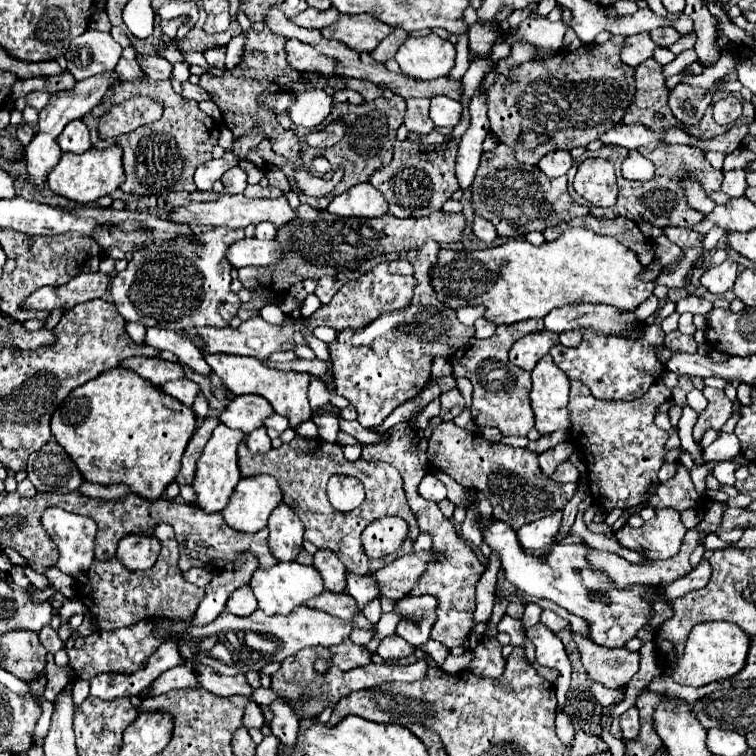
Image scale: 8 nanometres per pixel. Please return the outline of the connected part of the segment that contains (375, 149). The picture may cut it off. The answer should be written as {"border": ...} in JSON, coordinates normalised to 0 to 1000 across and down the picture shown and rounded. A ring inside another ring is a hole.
{"border":[[[521,127],[516,132],[511,130],[497,130],[495,135],[481,135],[481,138],[450,138],[442,135],[442,146],[439,151],[431,156],[431,161],[437,156],[442,159],[452,159],[458,164],[458,180],[442,190],[439,196],[423,196],[423,206],[431,209],[442,222],[455,220],[455,235],[452,241],[444,246],[444,251],[429,262],[397,262],[397,267],[410,270],[415,275],[434,275],[434,267],[439,259],[447,259],[452,254],[458,254],[460,249],[487,241],[489,230],[495,230],[503,220],[513,217],[519,212],[521,204],[521,188],[524,188],[524,172],[529,169],[532,159],[534,159],[534,146],[537,146],[537,132],[529,127]]]}

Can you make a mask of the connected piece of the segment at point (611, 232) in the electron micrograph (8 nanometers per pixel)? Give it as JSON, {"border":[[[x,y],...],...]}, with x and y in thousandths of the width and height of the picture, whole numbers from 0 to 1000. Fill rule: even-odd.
{"border":[[[772,286],[770,299],[786,304],[794,312],[812,312],[831,331],[841,333],[841,339],[852,347],[852,352],[857,352],[865,344],[862,320],[847,307],[847,302],[836,291],[831,291],[825,286],[817,286],[812,291],[802,291],[802,288],[794,291],[786,286]]]}

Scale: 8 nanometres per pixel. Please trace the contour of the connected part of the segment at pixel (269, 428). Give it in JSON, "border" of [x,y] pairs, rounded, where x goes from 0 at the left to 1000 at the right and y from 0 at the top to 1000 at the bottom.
{"border":[[[360,548],[349,556],[349,566],[357,579],[368,579],[381,566],[381,553],[376,553],[370,548]]]}

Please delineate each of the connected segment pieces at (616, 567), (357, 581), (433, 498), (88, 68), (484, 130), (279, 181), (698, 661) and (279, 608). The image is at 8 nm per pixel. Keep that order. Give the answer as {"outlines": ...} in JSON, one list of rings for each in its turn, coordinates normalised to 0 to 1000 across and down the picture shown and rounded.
{"outlines":[[[[923,696],[913,698],[913,701],[907,704],[907,709],[905,709],[905,720],[902,720],[897,735],[892,735],[892,738],[886,738],[886,741],[870,741],[870,743],[868,743],[868,741],[857,741],[857,743],[852,743],[852,746],[833,746],[833,743],[828,743],[825,738],[820,738],[820,735],[815,735],[815,733],[804,733],[804,730],[786,728],[786,725],[778,725],[778,738],[783,738],[783,746],[786,746],[788,751],[799,754],[817,775],[831,778],[831,775],[839,775],[839,772],[849,772],[849,775],[881,778],[881,775],[889,772],[894,765],[899,765],[902,759],[910,759],[910,757],[915,754],[910,738],[913,738],[913,733],[918,730],[918,725],[923,722],[923,717],[926,717],[934,706],[939,706],[939,701],[926,701]]],[[[459,757],[458,778],[458,783],[472,795],[476,808],[493,792],[501,790],[501,774],[492,759],[474,762]]],[[[563,627],[553,643],[553,653],[561,659],[561,661],[569,661],[569,664],[582,664],[590,659],[590,643],[574,630],[574,627]]],[[[114,40],[108,48],[95,50],[85,74],[90,79],[87,93],[101,106],[111,106],[148,93],[161,74],[161,61],[143,42]]],[[[653,95],[646,98],[646,103],[635,111],[632,122],[627,124],[624,135],[622,135],[622,151],[624,151],[624,159],[622,159],[622,169],[619,175],[611,180],[608,185],[608,193],[606,193],[606,214],[603,214],[603,235],[606,235],[606,243],[608,243],[608,251],[616,254],[627,238],[627,228],[630,228],[630,220],[635,214],[635,204],[638,204],[638,188],[643,183],[643,177],[648,175],[648,167],[646,167],[646,153],[643,153],[643,146],[640,146],[640,111],[646,114],[646,108],[651,108]]],[[[352,225],[352,228],[349,228],[349,233],[354,235],[357,246],[362,246],[362,249],[370,249],[373,254],[381,254],[381,251],[384,251],[384,243],[381,243],[378,233],[376,233],[370,225]]],[[[958,820],[929,823],[926,828],[915,831],[905,862],[886,881],[886,897],[902,907],[931,907],[947,899],[966,897],[984,884],[989,854],[992,854],[992,841],[984,839],[979,831]]],[[[368,743],[360,751],[341,751],[331,765],[331,778],[341,794],[341,804],[354,812],[384,812],[389,802],[402,799],[407,791],[429,780],[423,757],[415,749],[402,749],[394,743]]]]}

